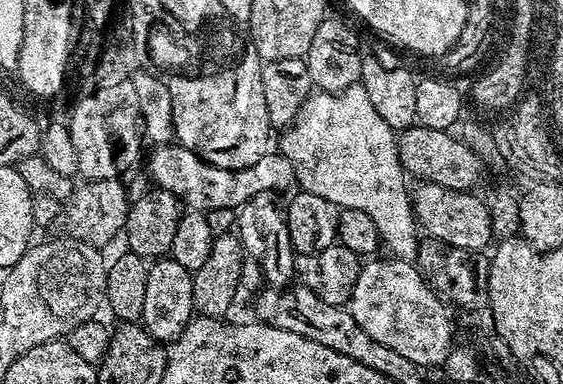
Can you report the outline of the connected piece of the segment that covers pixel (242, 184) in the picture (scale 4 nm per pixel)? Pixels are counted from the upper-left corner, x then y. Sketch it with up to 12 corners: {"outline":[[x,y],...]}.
{"outline":[[180,145],[154,146],[147,175],[190,211],[239,209],[295,183],[287,157],[219,169]]}

